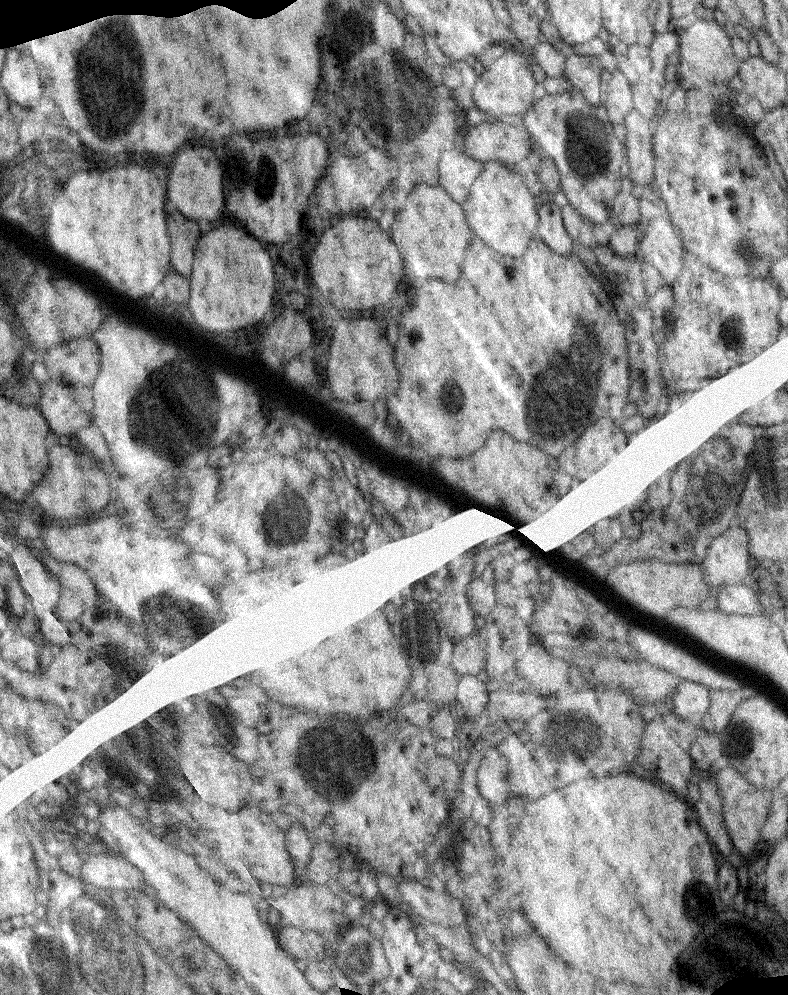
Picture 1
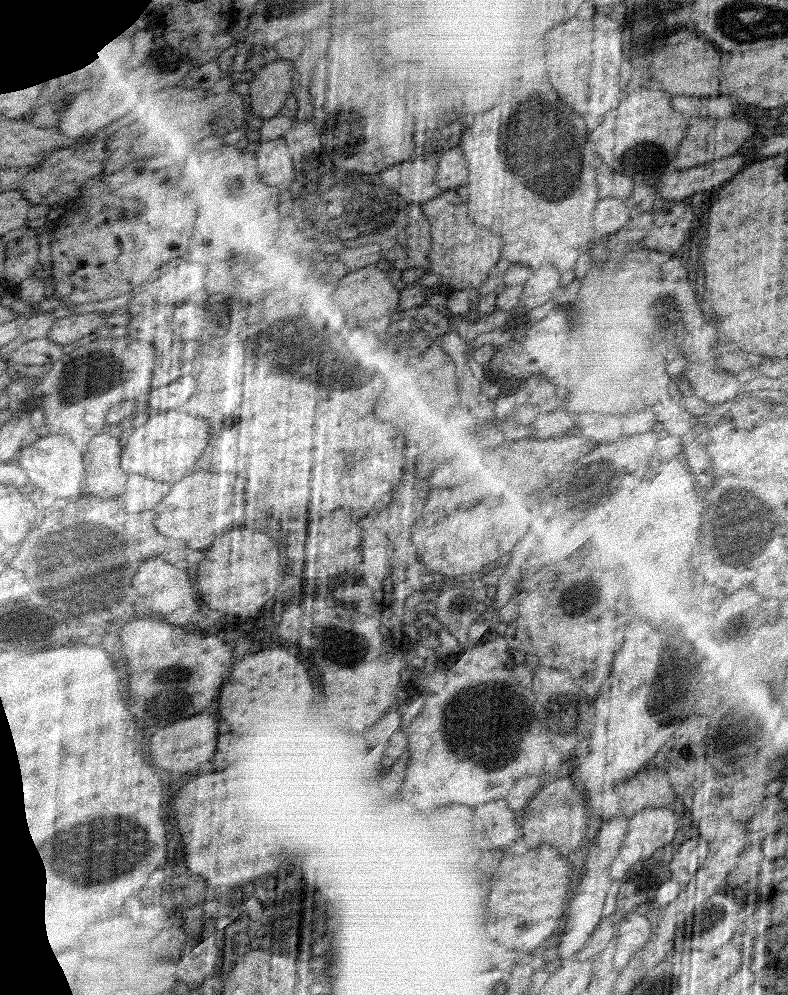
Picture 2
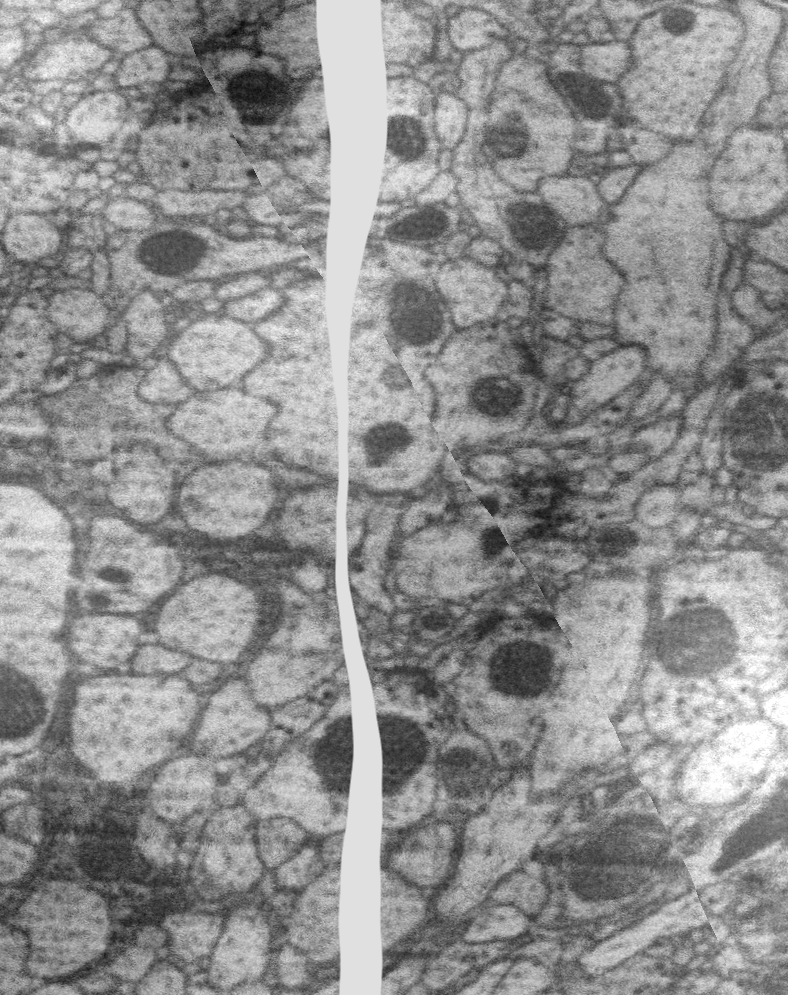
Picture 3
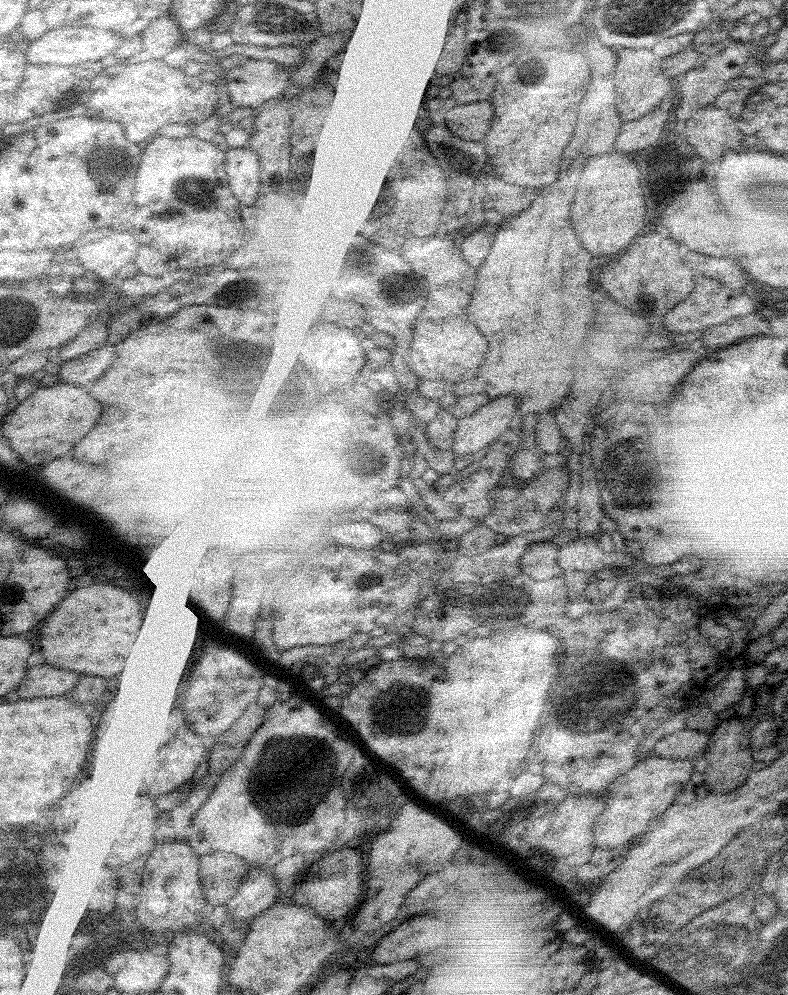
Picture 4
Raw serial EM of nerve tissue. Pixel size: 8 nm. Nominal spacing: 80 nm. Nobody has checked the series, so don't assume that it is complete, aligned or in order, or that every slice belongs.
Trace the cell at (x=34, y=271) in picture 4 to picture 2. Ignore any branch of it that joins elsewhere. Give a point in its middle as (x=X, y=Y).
(x=66, y=331)

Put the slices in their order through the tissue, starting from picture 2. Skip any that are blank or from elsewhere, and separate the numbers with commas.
2, 1, 4, 3

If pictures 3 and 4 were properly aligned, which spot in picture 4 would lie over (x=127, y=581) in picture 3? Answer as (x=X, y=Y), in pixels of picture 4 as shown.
(x=20, y=601)

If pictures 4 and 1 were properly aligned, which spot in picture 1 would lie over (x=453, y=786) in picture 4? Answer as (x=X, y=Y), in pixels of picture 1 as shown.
(x=214, y=600)

